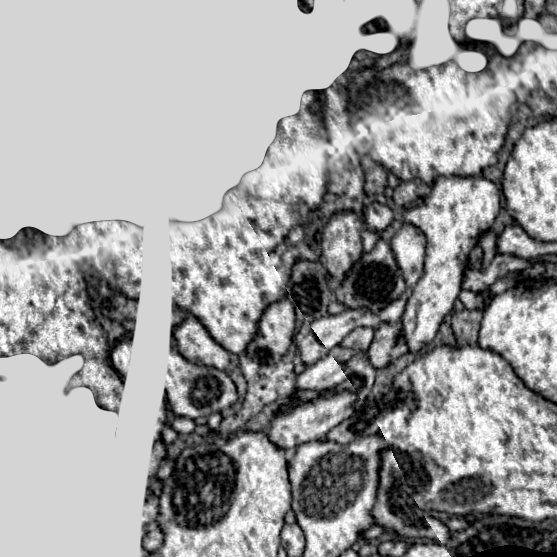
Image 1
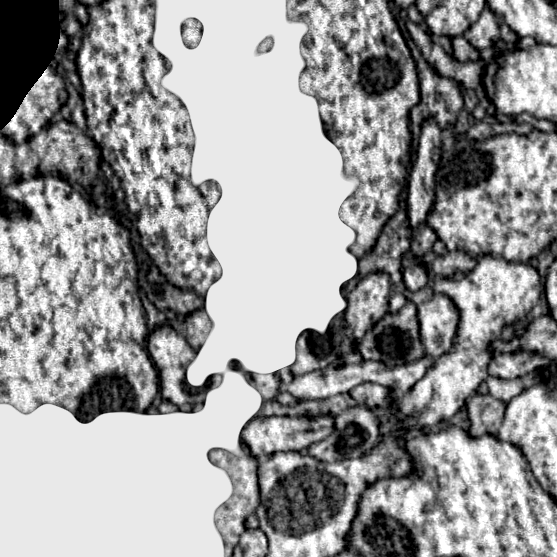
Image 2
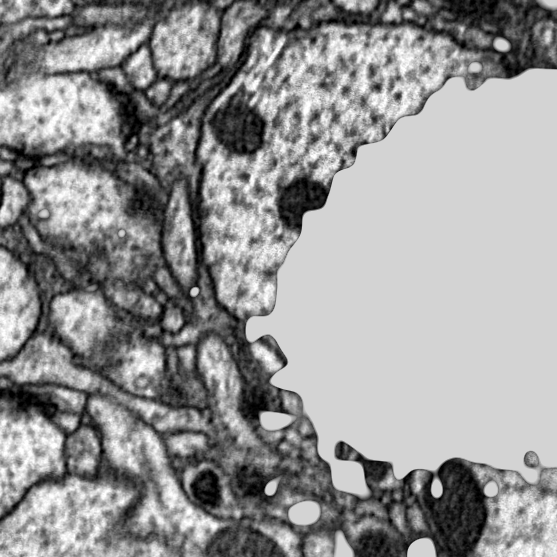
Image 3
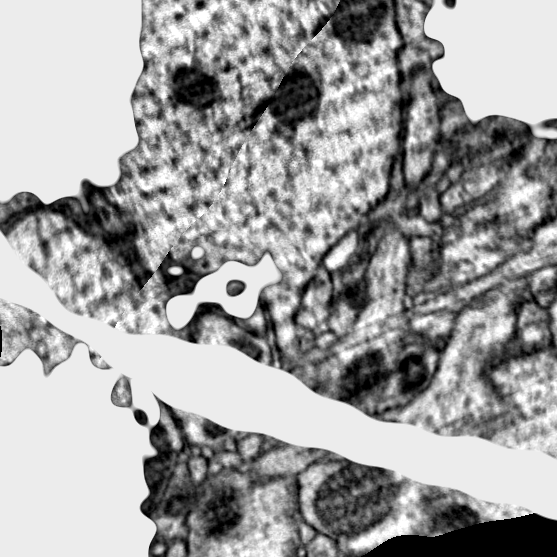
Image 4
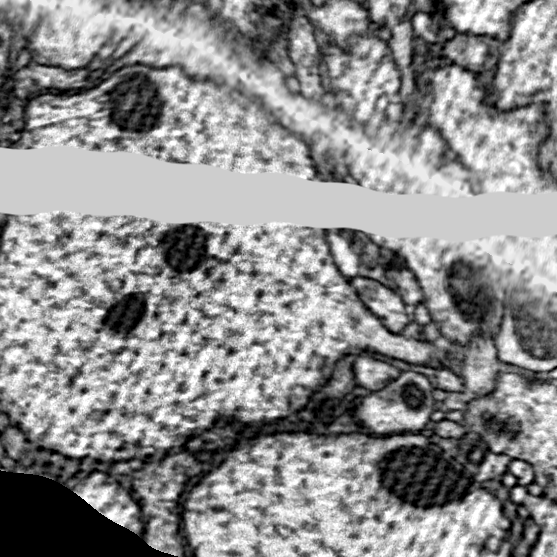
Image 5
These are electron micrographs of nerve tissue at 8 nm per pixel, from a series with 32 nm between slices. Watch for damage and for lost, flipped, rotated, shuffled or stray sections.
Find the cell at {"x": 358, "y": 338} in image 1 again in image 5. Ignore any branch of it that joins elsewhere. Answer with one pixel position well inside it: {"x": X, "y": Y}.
{"x": 427, "y": 152}

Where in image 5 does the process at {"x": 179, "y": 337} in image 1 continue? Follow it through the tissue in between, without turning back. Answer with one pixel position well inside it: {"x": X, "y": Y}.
{"x": 372, "y": 373}

